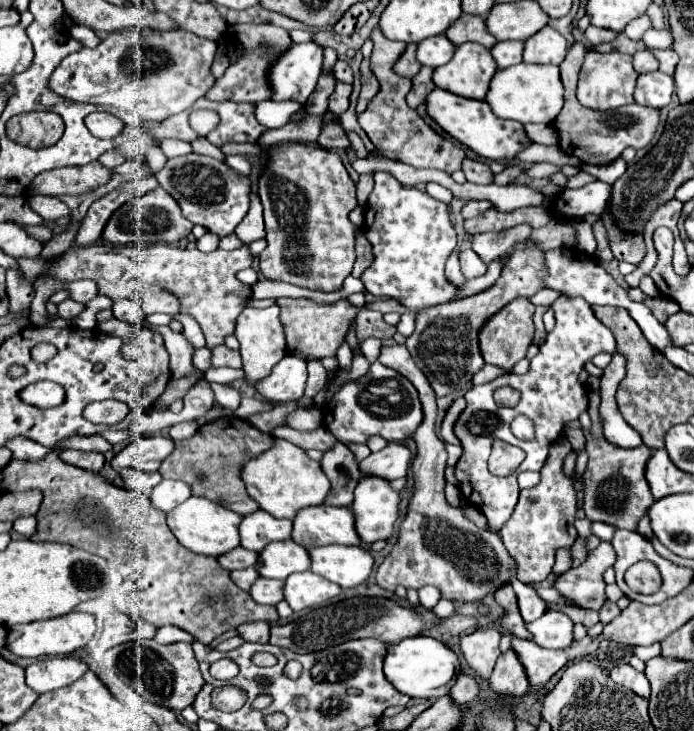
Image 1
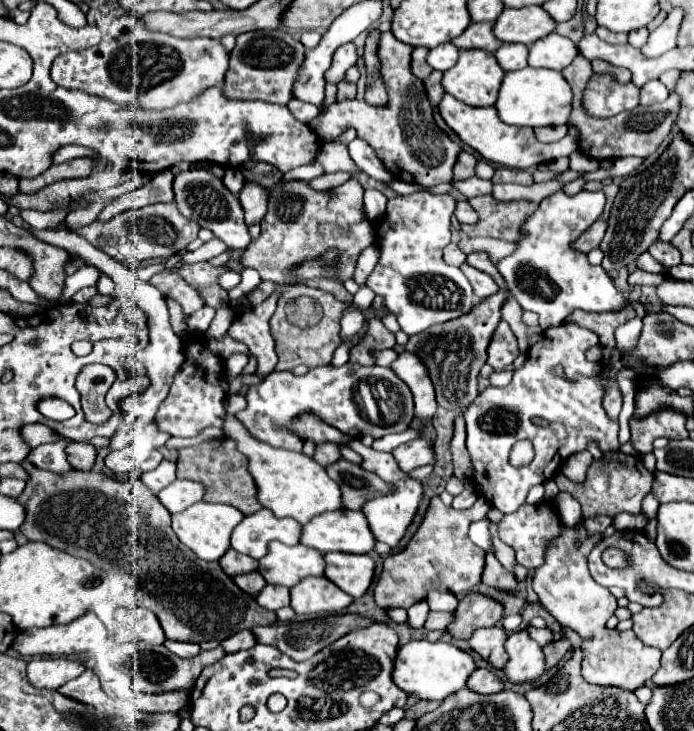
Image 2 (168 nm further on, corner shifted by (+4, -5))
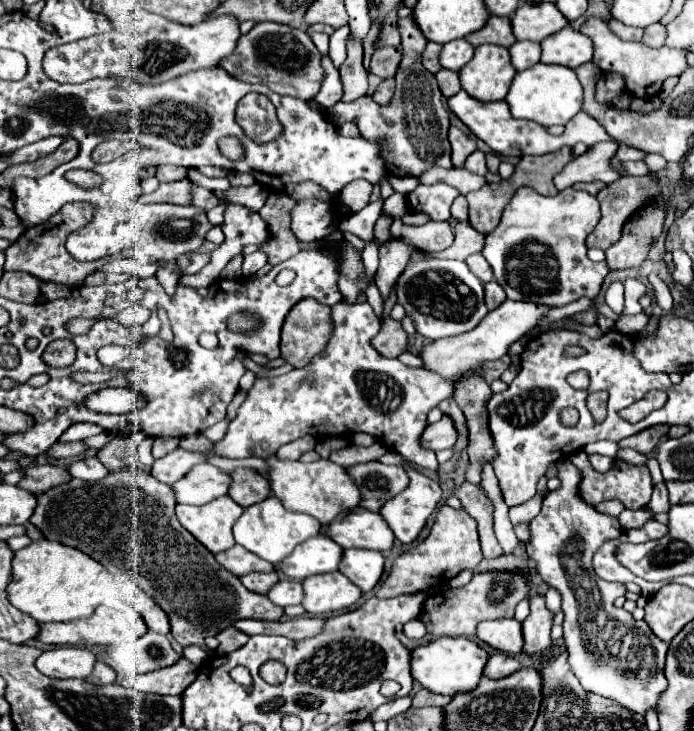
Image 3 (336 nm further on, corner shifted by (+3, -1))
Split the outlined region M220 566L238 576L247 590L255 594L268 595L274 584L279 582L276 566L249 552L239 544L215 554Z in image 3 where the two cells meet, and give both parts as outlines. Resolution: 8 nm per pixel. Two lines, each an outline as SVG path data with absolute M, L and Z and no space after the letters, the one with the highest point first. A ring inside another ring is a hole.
M235 544L232 548L215 554L215 557L220 566L226 568L234 576L238 576L238 578L253 572L269 573L276 570L275 565L267 562L267 560L262 560L262 558L249 552L249 550L246 550L239 544Z
M278 570L269 573L253 572L242 576L240 581L247 590L254 592L255 594L268 595L269 590L272 589L274 584L279 582Z

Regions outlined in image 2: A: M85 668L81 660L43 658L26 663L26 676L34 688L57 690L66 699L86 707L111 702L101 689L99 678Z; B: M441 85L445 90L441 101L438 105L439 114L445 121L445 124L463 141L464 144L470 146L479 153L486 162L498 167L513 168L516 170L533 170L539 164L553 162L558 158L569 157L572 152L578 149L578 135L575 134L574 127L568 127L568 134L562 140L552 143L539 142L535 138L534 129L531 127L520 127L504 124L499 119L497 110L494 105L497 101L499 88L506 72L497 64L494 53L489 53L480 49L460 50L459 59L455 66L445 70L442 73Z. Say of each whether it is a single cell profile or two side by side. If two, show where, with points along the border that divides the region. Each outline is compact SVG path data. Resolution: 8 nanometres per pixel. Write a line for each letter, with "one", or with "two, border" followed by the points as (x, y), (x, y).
A: two, border (85, 671), (63, 683), (57, 690)
B: two, border (445, 93), (449, 93), (469, 105), (493, 106)

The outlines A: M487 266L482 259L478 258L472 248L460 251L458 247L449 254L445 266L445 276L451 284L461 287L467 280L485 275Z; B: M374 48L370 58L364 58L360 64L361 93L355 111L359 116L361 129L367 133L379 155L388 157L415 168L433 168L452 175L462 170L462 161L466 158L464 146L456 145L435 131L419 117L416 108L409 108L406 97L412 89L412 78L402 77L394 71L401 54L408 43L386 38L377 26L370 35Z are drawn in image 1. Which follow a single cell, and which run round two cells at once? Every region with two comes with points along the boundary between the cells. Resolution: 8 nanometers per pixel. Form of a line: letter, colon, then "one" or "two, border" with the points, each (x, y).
A: two, border (460, 251), (458, 255), (459, 270), (466, 280)
B: two, border (370, 58), (369, 65), (379, 82), (379, 90), (369, 101), (364, 111), (358, 114)

